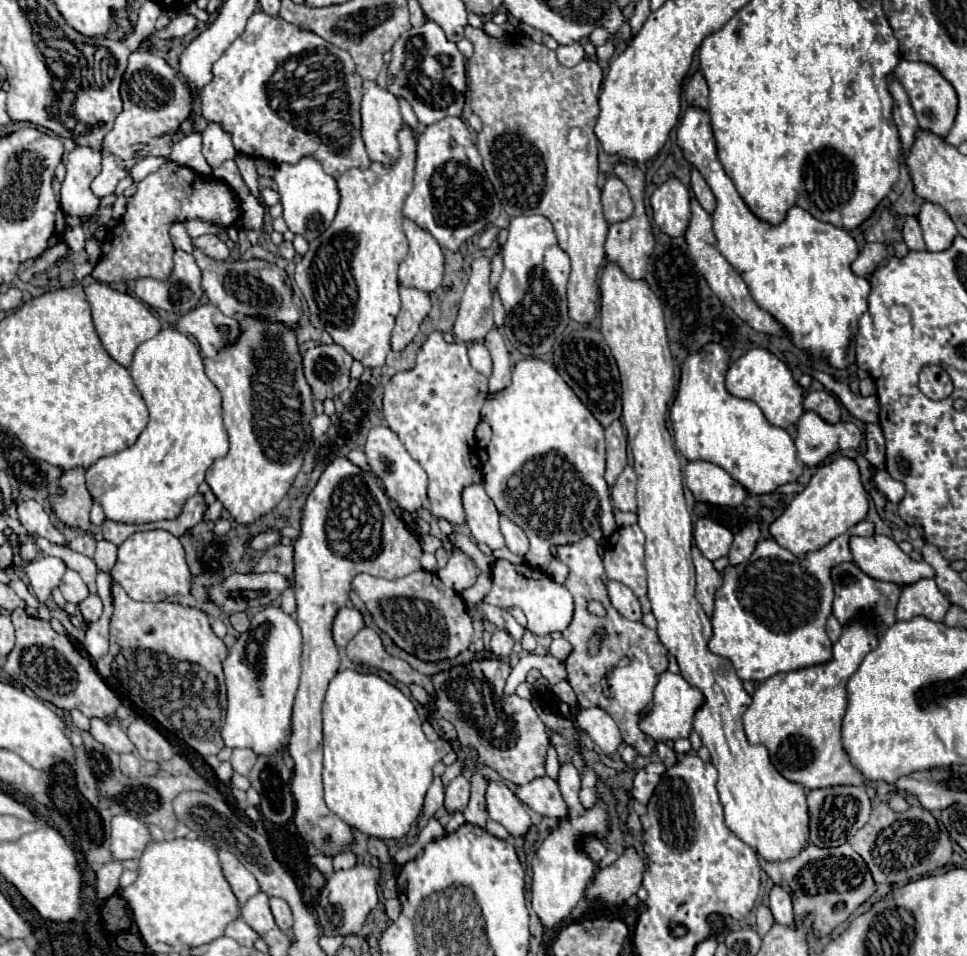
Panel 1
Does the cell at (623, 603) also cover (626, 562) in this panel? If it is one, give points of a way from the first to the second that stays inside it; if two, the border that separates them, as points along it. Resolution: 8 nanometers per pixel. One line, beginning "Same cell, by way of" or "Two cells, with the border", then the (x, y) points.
Two cells, with the border (609, 580), (620, 581), (620, 583), (627, 585), (634, 592), (634, 595), (636, 595), (636, 597), (638, 598), (643, 614)

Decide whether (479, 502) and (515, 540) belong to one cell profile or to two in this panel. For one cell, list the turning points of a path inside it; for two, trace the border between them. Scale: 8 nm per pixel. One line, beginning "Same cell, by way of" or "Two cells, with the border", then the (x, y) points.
Two cells, with the border (499, 512), (499, 524), (502, 535), (505, 539), (505, 546)

